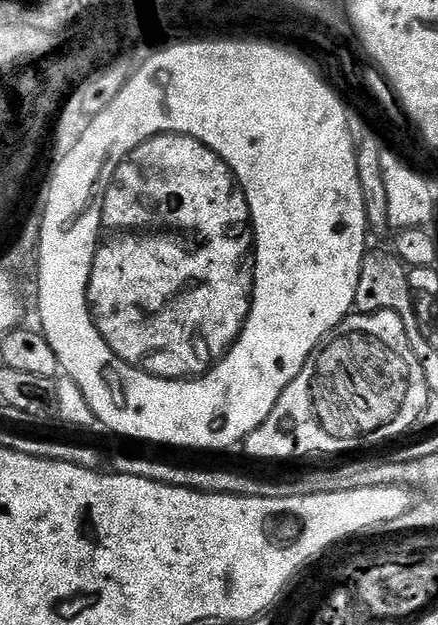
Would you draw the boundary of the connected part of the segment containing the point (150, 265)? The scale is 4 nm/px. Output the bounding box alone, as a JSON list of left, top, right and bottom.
[87,223,255,379]

